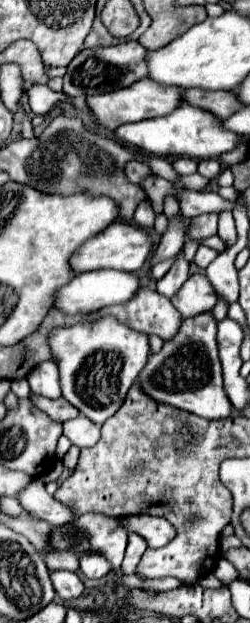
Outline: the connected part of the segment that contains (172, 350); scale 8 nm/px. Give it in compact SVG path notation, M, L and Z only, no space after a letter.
M211 313L185 319L179 333L173 339L165 341L161 353L149 357L145 369L137 377L147 395L205 419L227 419L233 413L231 401L223 389L223 375L215 341L217 325L213 321L215 319Z

